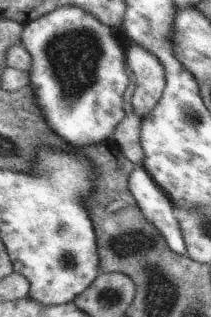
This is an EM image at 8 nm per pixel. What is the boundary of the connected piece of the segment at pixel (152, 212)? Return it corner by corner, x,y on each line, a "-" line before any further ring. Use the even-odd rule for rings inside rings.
142,164
135,165
135,170
131,172
127,184
130,186
132,196
140,204
140,209
167,238
173,251
184,254
185,242
175,214
176,208

